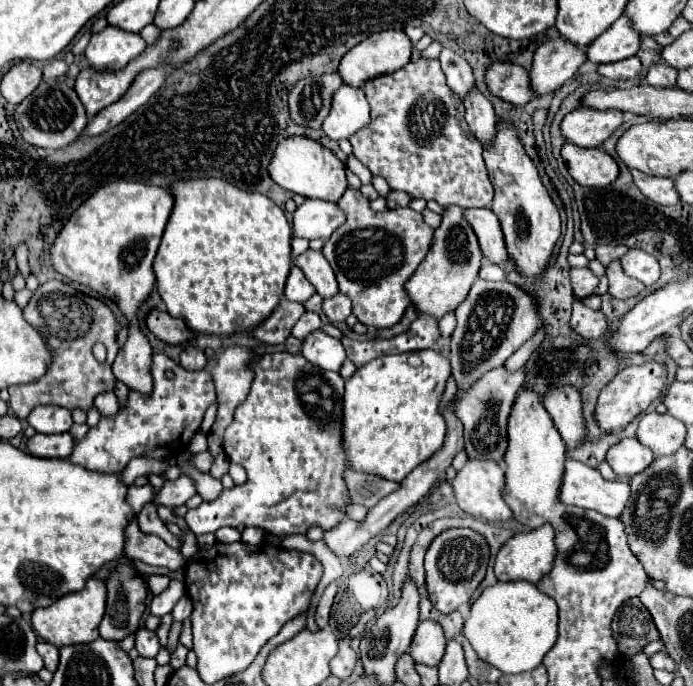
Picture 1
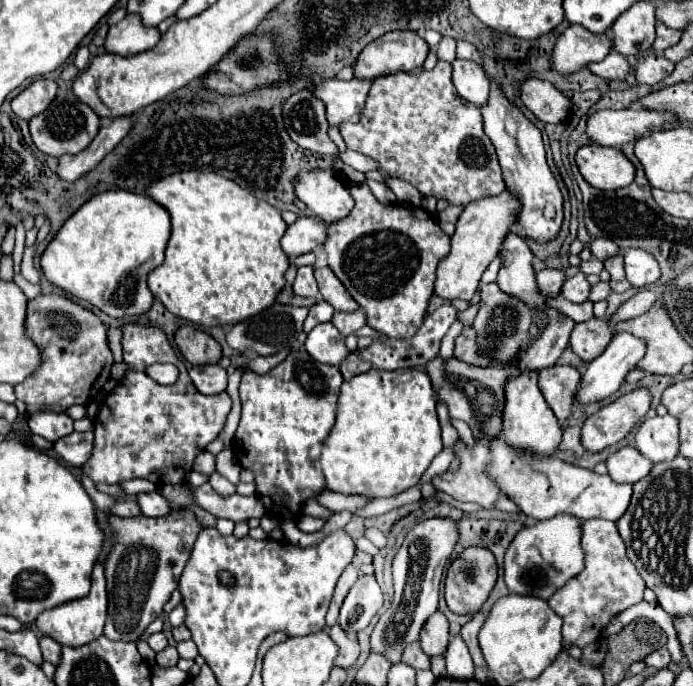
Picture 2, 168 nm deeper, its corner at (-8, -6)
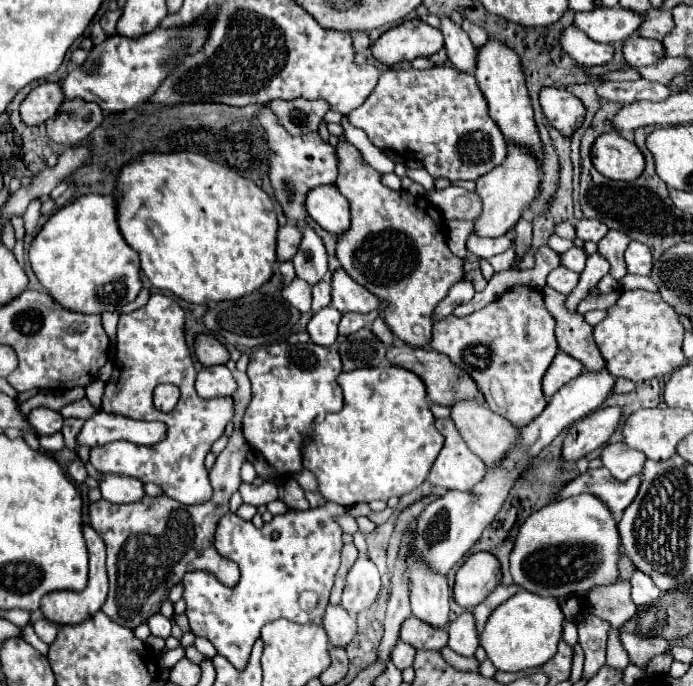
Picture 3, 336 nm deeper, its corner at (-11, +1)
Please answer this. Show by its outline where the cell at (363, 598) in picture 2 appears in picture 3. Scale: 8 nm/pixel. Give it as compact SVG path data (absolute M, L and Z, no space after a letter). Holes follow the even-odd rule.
M358 557L350 567L346 577L346 587L342 595L342 607L356 615L362 609L368 609L380 591L380 575L376 565L368 557Z

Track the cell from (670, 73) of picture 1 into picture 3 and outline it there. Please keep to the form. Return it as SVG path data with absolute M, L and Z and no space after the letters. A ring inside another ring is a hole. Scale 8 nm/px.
M628 37L624 41L624 59L630 63L630 67L646 67L660 59L664 59L664 47L656 39L644 39L644 37Z

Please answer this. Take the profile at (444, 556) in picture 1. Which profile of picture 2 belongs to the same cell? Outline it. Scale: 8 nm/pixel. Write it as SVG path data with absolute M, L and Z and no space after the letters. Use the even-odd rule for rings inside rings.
M469 546L465 548L449 566L445 576L445 600L455 614L477 614L481 604L487 600L489 592L497 582L497 562L489 548Z

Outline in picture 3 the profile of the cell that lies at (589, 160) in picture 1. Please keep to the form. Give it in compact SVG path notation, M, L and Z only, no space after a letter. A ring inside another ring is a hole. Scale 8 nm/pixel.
M618 131L604 133L596 139L592 147L592 163L604 177L620 181L638 179L646 165L636 143L624 139Z

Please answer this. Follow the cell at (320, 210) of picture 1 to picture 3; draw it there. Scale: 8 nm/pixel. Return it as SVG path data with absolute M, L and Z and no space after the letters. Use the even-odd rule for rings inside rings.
M288 223L288 225L278 229L278 237L276 237L276 257L278 257L278 263L290 261L294 257L300 239L302 239L302 235L300 235L298 227L292 225L292 223Z

